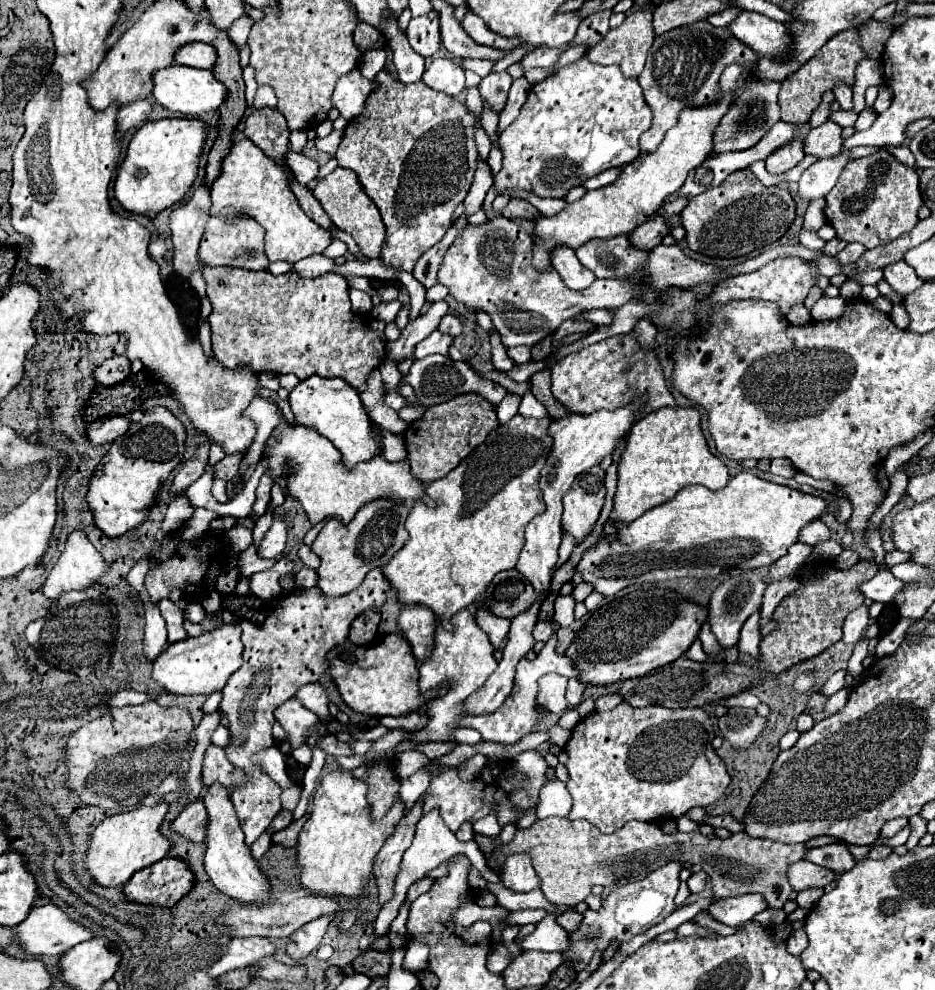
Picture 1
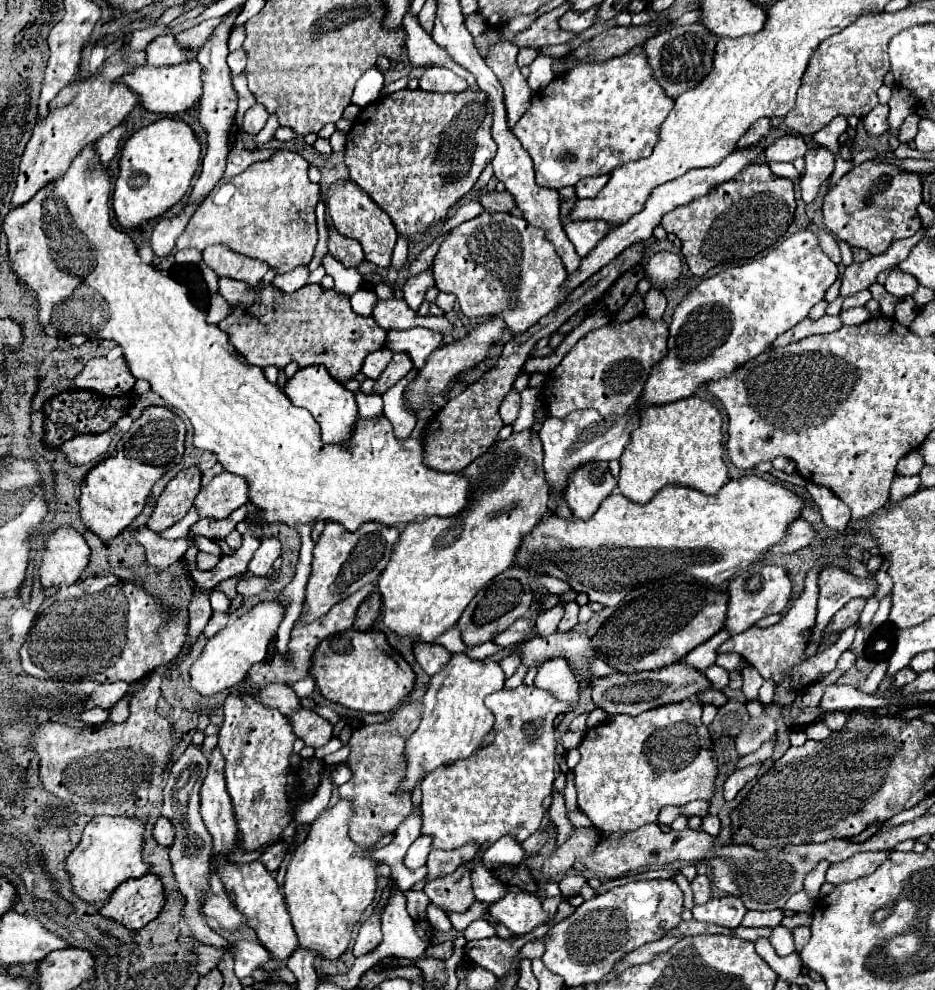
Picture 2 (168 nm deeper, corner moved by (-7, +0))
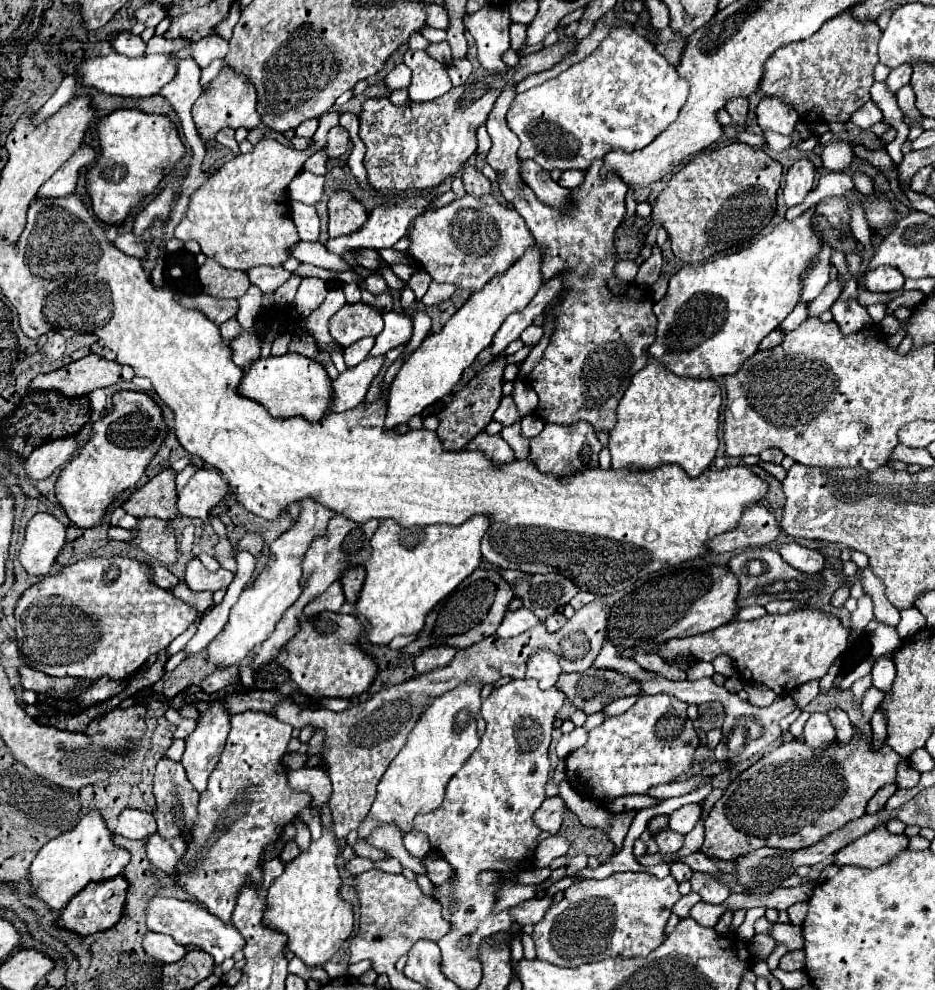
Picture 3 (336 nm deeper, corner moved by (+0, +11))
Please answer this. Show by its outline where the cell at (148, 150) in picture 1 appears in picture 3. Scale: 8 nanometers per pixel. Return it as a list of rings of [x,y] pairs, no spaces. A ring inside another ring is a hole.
[[[119,109],[107,115],[99,121],[97,137],[101,157],[87,173],[93,211],[99,221],[121,225],[125,217],[159,187],[165,171],[171,171],[171,167],[185,155],[185,145],[181,143],[177,125],[169,117],[149,115],[139,109]]]

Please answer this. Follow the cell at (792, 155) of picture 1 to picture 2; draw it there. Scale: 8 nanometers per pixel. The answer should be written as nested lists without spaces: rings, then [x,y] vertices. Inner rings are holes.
[[[782,136],[766,148],[766,158],[776,162],[792,162],[798,156],[806,154],[806,142],[800,136]]]

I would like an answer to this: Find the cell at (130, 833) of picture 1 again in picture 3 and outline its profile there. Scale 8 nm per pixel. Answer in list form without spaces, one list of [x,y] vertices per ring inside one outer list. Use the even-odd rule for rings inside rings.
[[[93,811],[87,813],[75,829],[63,833],[49,841],[37,853],[35,861],[29,867],[29,879],[33,883],[33,893],[39,895],[51,909],[65,907],[71,897],[75,897],[81,889],[87,887],[91,881],[113,879],[123,873],[125,865],[131,861],[131,853],[113,841],[113,833],[107,827],[101,813]]]

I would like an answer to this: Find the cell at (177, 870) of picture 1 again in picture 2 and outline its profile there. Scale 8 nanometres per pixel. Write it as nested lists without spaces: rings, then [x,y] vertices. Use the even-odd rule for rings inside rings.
[[[142,876],[140,880],[128,880],[112,892],[110,900],[100,908],[104,918],[116,920],[130,930],[140,930],[154,920],[164,906],[164,894],[156,876]]]

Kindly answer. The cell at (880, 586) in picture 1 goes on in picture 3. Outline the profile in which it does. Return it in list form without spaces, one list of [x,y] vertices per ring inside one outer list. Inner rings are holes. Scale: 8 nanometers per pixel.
[[[791,543],[791,545],[783,545],[779,549],[781,557],[795,569],[803,571],[803,573],[823,573],[825,571],[825,557],[819,553],[819,551],[811,551],[811,549],[805,549],[797,543]]]

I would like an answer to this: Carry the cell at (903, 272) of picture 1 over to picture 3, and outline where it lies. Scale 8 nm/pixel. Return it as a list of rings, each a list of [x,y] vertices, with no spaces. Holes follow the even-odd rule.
[[[877,267],[873,271],[867,273],[865,277],[865,285],[869,291],[895,291],[901,289],[905,283],[905,277],[901,277],[901,273],[897,273],[897,269],[889,267]]]

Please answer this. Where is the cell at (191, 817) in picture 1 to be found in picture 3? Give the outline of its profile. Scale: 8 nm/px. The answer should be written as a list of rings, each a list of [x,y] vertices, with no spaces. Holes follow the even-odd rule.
[[[125,809],[119,815],[119,825],[113,829],[113,833],[119,833],[129,839],[145,839],[149,833],[157,831],[157,821],[153,813],[145,813],[139,809]]]

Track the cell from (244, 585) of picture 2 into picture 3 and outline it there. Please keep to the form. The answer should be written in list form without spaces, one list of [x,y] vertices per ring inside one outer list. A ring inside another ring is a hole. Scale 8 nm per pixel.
[[[193,557],[187,565],[187,571],[185,571],[185,585],[193,591],[217,591],[217,589],[225,589],[229,587],[233,579],[233,573],[227,571],[227,569],[219,569],[215,573],[209,573],[203,563]]]

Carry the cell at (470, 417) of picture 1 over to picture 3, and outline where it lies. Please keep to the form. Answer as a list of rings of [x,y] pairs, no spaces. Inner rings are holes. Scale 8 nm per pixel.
[[[505,355],[497,357],[497,361],[489,361],[485,365],[485,369],[481,369],[481,373],[477,373],[461,391],[457,391],[453,395],[451,403],[437,415],[439,417],[437,435],[439,435],[439,441],[443,443],[443,449],[461,451],[461,449],[465,449],[465,445],[473,437],[477,437],[481,431],[485,431],[485,427],[491,423],[493,413],[503,397],[501,383],[503,383],[503,369],[505,367],[507,367]]]

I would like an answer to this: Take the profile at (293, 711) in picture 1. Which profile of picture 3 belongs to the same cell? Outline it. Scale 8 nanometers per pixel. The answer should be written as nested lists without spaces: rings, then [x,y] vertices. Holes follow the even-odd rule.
[[[239,665],[235,667],[227,667],[227,669],[215,669],[213,675],[209,675],[203,681],[203,691],[205,693],[219,693],[223,689],[233,689],[235,685],[239,685],[241,681],[241,673],[239,673]]]

